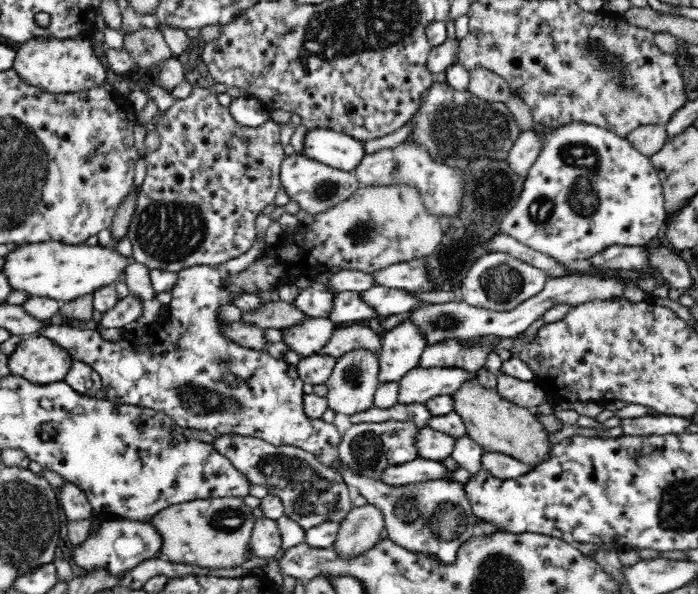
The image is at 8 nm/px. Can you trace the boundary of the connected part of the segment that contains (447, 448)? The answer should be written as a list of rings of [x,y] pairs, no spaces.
[[[419,428],[414,437],[414,447],[422,459],[430,461],[444,461],[452,455],[455,446],[453,436],[430,428]]]

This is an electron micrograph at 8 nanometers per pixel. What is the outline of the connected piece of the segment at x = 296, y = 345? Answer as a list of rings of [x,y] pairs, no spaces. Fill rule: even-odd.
[[[306,318],[302,324],[282,328],[282,341],[301,357],[321,354],[336,327],[328,318]]]

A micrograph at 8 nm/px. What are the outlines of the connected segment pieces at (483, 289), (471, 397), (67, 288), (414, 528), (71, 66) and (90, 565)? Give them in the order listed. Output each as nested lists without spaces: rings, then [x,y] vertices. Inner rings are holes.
[[[500,252],[484,253],[478,260],[474,261],[474,264],[471,264],[466,276],[461,278],[458,294],[470,306],[508,312],[542,292],[547,277],[543,270],[518,260],[511,254]]]
[[[477,379],[464,382],[452,399],[454,411],[466,425],[467,435],[486,453],[501,453],[534,468],[548,460],[552,445],[545,426],[533,411],[502,398],[496,388],[480,386]]]
[[[45,241],[18,246],[5,256],[1,270],[8,277],[12,289],[24,291],[30,297],[46,297],[65,303],[93,294],[108,284],[115,284],[124,277],[130,261],[130,258],[115,252],[113,248],[87,246],[85,243],[71,246],[62,242]]]
[[[342,462],[340,474],[348,486],[356,488],[368,503],[374,504],[382,511],[387,538],[410,552],[427,554],[433,560],[452,564],[462,543],[482,535],[464,485],[451,478],[391,486],[360,473],[356,474]]]
[[[32,38],[18,48],[12,70],[16,71],[22,80],[34,87],[40,87],[54,94],[80,92],[102,86],[109,80],[104,64],[93,50],[93,40],[89,38]]]
[[[110,518],[92,530],[95,531],[90,532],[88,538],[74,548],[72,555],[74,564],[84,568],[86,572],[102,568],[108,570],[115,577],[121,573],[125,575],[131,568],[134,568],[134,565],[153,559],[160,552],[160,546],[162,546],[162,535],[150,523]]]

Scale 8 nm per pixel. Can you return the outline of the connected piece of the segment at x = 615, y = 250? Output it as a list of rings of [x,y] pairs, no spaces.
[[[614,246],[602,253],[588,258],[594,267],[617,270],[636,270],[644,272],[648,262],[647,248],[642,246]]]

